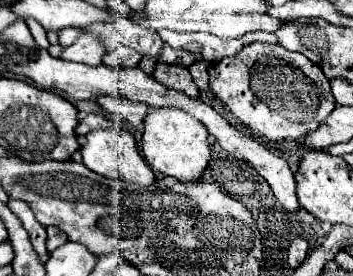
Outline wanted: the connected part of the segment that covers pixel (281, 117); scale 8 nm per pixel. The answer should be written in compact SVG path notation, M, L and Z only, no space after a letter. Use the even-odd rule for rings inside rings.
M253 42L241 48L239 54L211 64L209 86L245 126L267 140L299 140L313 132L335 108L329 80L321 68L281 44Z

